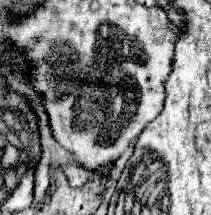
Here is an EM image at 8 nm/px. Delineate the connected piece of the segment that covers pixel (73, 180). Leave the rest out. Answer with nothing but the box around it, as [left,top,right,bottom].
[62,164,94,186]

